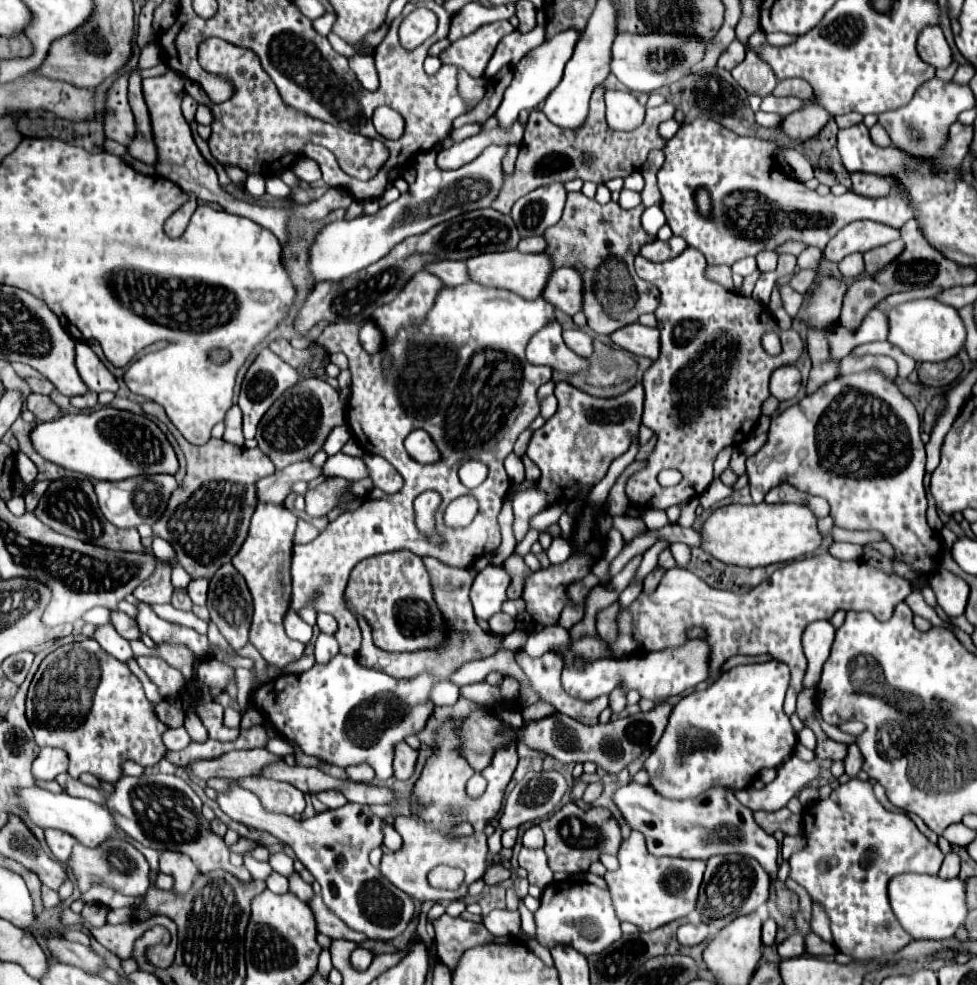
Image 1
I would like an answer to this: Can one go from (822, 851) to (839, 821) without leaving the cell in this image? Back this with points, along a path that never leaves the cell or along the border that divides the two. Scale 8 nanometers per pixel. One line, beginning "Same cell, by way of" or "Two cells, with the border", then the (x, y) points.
Same cell, by way of (833, 843)

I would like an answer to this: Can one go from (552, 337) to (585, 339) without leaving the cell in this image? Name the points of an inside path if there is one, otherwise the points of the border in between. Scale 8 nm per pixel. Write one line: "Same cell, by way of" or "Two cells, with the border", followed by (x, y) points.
Two cells, with the border (564, 340), (564, 342), (566, 342), (566, 344), (574, 352), (576, 352), (576, 354), (579, 354), (580, 356), (583, 356), (584, 358), (588, 359)

